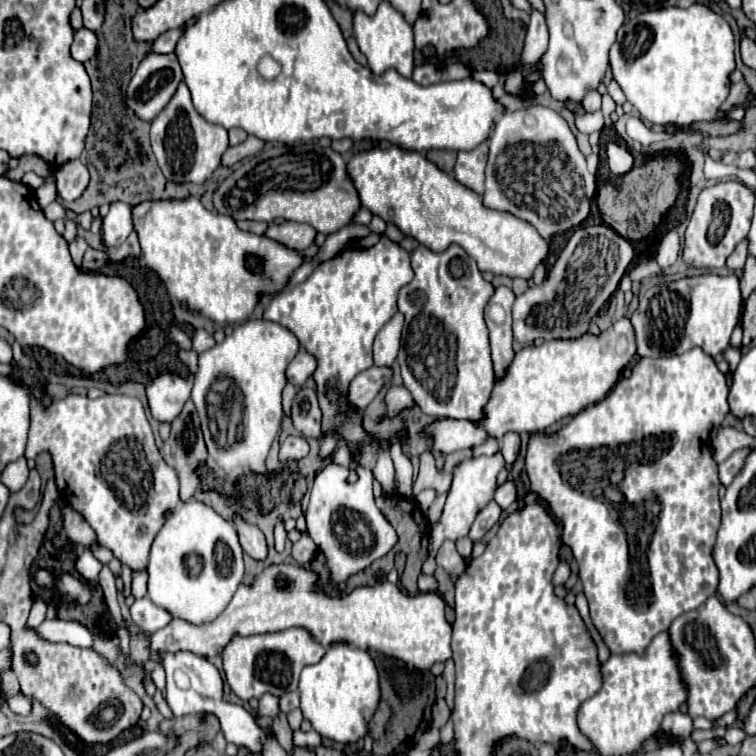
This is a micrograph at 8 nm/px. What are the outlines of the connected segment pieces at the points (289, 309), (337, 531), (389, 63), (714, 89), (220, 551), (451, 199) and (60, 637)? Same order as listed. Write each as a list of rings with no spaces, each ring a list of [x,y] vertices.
[[[382,235],[378,239],[378,243],[368,249],[344,249],[330,261],[320,263],[306,281],[298,283],[292,289],[284,289],[264,309],[264,319],[280,323],[282,327],[290,329],[298,337],[300,347],[306,349],[308,353],[316,355],[318,369],[316,369],[314,381],[318,385],[318,401],[324,411],[324,433],[338,431],[346,441],[352,443],[354,449],[360,447],[362,441],[366,441],[366,435],[360,425],[360,415],[346,405],[348,383],[358,373],[362,373],[374,365],[372,363],[372,341],[374,341],[376,333],[386,325],[386,321],[390,321],[390,317],[398,311],[398,307],[396,307],[398,291],[404,285],[408,285],[412,281],[412,277],[414,277],[414,271],[410,267],[410,253],[404,251],[398,243],[394,243]]]
[[[328,463],[316,475],[306,513],[308,535],[318,545],[318,549],[324,551],[332,573],[332,581],[338,583],[340,587],[350,575],[366,569],[372,561],[386,555],[398,541],[394,527],[384,519],[384,515],[374,503],[372,471],[366,467],[358,467],[356,473],[358,473],[356,483],[350,483],[348,467]]]
[[[382,1],[376,15],[366,15],[364,11],[356,9],[354,11],[354,37],[358,41],[360,51],[366,55],[370,69],[380,75],[386,69],[396,69],[402,77],[410,77],[412,69],[414,69],[414,33],[412,33],[412,25],[404,19],[404,15],[394,9],[388,1]]]
[[[694,3],[686,9],[666,7],[660,11],[646,11],[628,19],[618,39],[610,49],[610,69],[614,81],[624,91],[626,99],[638,109],[644,121],[652,125],[678,125],[688,127],[694,121],[710,121],[728,97],[730,73],[734,71],[734,35],[722,15],[706,5]]]
[[[190,499],[166,515],[148,561],[148,597],[178,619],[190,623],[212,621],[224,611],[244,577],[242,547],[230,521],[210,505]]]
[[[392,145],[392,149],[370,149],[364,153],[356,153],[346,163],[346,173],[358,193],[360,205],[382,217],[388,223],[394,223],[404,235],[418,239],[430,251],[444,251],[448,245],[460,245],[472,259],[476,259],[482,271],[492,271],[496,275],[506,277],[524,277],[530,279],[536,265],[548,257],[548,243],[540,239],[540,233],[526,221],[516,219],[504,211],[488,209],[480,195],[468,191],[468,187],[456,183],[446,171],[438,169],[432,161],[422,157],[418,151],[400,151],[400,147]]]
[[[62,619],[44,621],[40,627],[36,627],[36,631],[40,631],[40,635],[44,635],[44,639],[48,641],[66,641],[74,647],[86,649],[94,647],[92,631],[78,621],[62,621]]]

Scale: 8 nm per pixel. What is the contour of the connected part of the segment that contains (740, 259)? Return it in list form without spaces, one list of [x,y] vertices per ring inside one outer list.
[[[746,239],[740,241],[740,243],[736,245],[736,249],[734,249],[734,253],[728,257],[728,263],[726,263],[728,269],[738,271],[738,269],[744,267],[744,247],[746,247]]]

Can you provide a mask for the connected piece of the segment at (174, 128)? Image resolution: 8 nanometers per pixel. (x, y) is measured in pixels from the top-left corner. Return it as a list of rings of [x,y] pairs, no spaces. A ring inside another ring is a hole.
[[[180,83],[170,103],[152,121],[150,141],[152,141],[152,151],[160,169],[170,181],[202,183],[220,165],[220,157],[228,149],[228,131],[220,125],[212,125],[206,119],[202,119],[194,111],[186,83]]]

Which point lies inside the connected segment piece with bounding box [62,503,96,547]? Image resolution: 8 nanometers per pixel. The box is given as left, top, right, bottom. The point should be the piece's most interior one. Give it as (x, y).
(74, 526)

